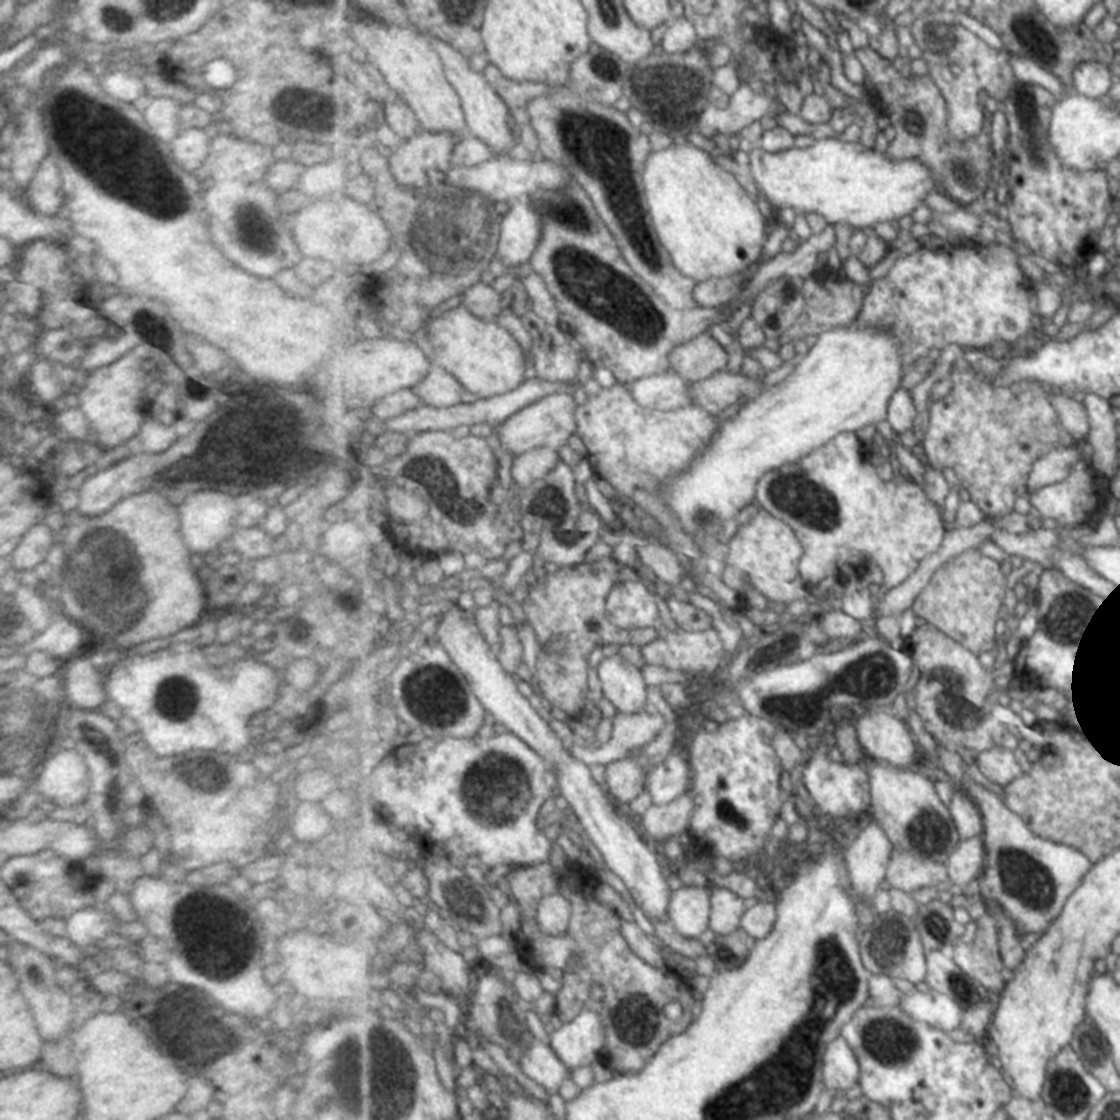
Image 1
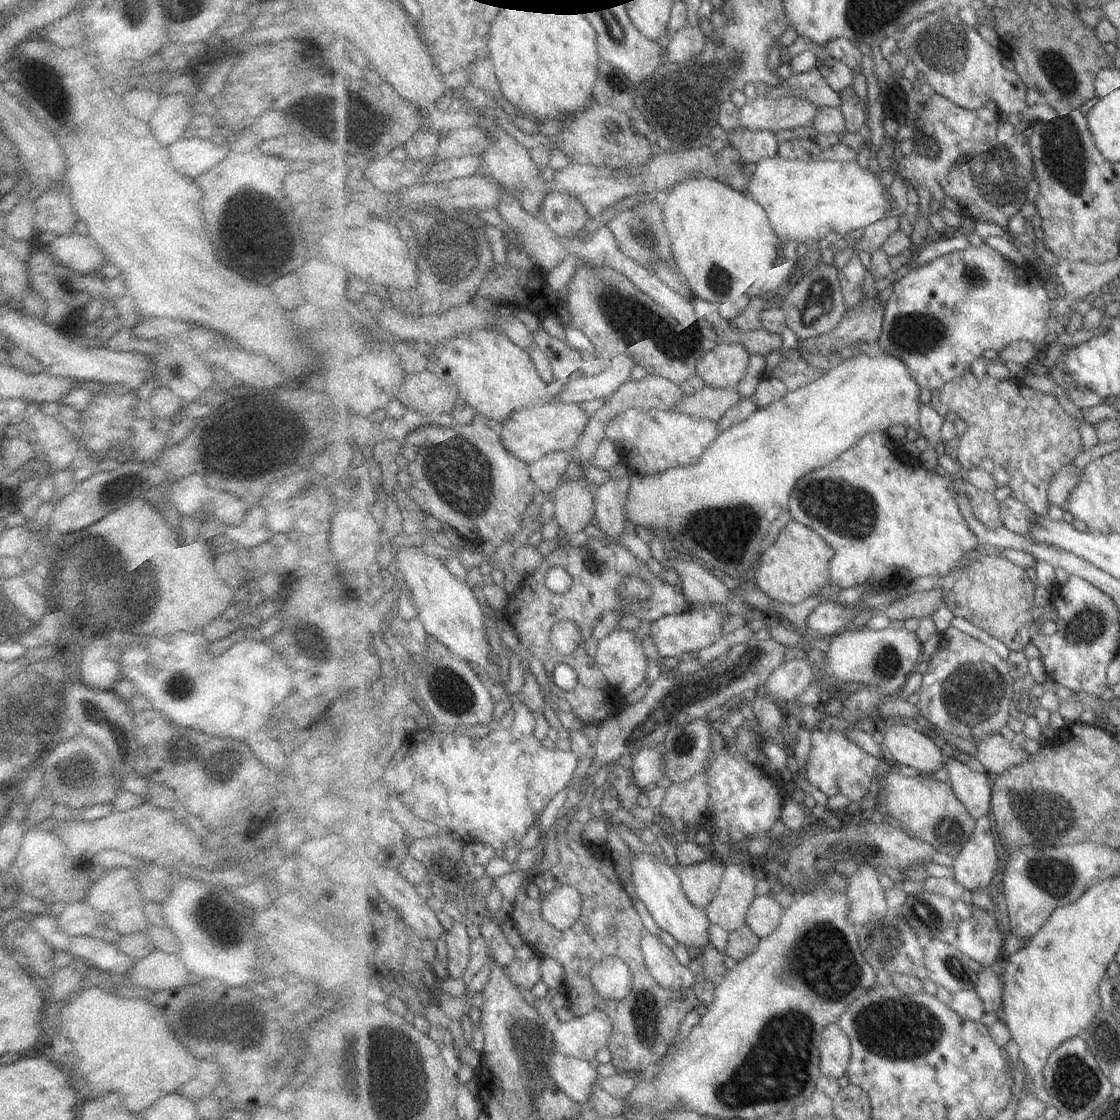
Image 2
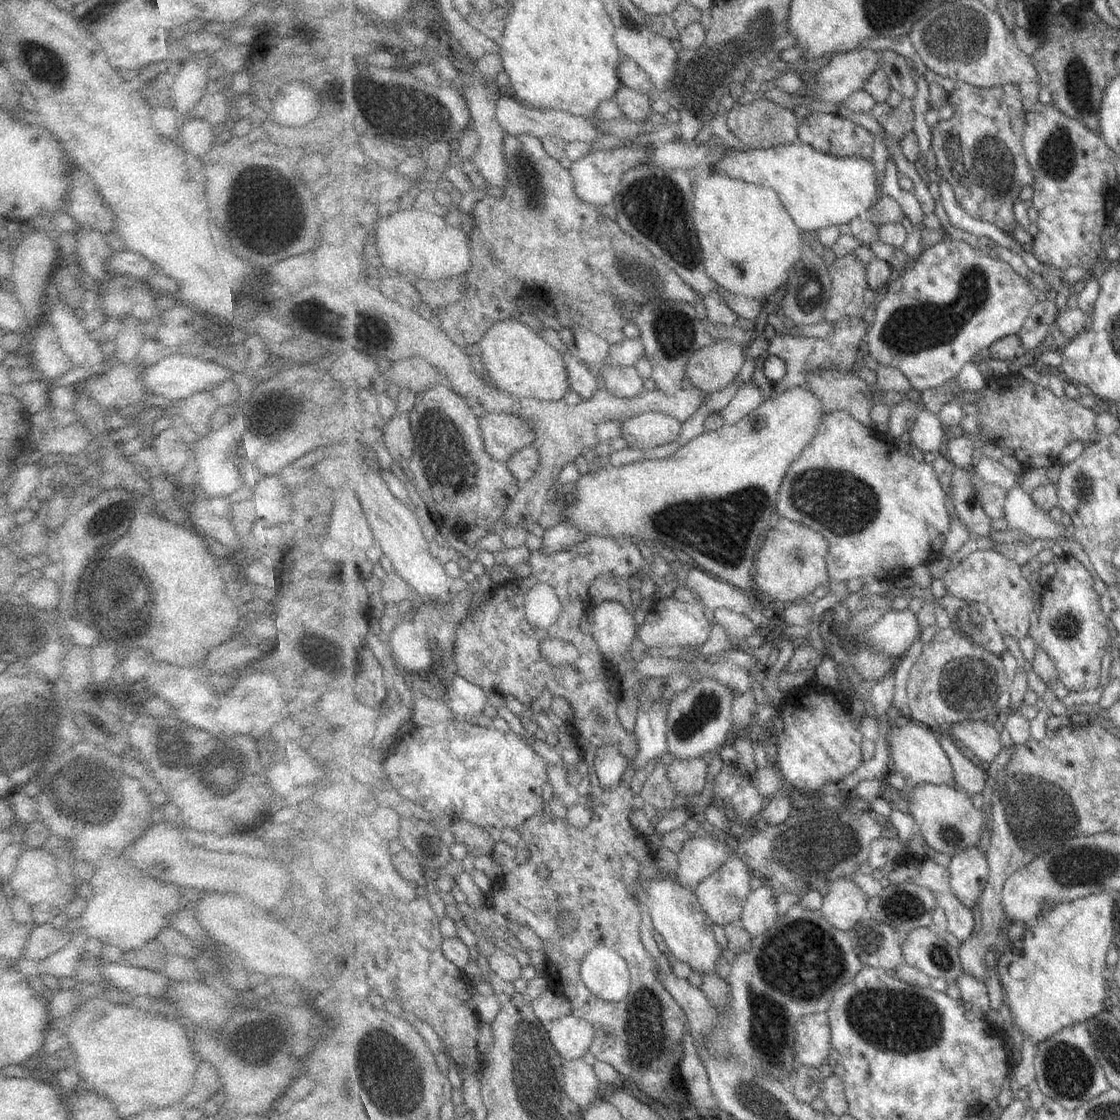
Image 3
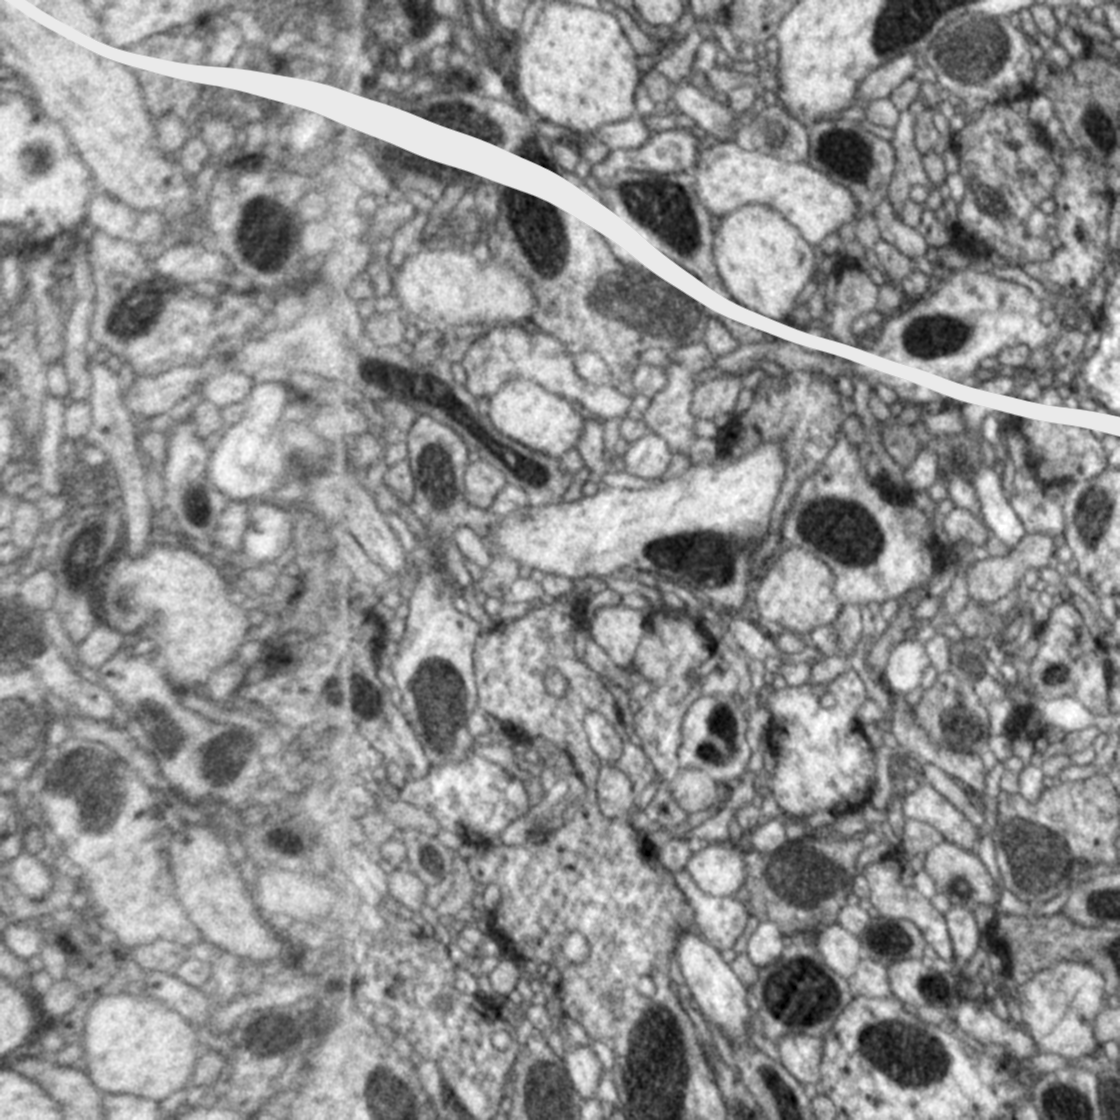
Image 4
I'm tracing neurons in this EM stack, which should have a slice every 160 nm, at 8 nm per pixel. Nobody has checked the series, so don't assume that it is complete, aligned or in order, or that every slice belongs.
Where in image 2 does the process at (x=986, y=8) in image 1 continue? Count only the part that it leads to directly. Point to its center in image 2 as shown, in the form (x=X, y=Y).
(x=1054, y=50)

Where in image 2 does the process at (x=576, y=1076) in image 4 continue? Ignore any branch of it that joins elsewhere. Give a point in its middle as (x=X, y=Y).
(x=583, y=1038)

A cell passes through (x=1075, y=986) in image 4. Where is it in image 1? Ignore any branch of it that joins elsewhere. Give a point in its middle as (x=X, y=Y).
(x=1036, y=1017)

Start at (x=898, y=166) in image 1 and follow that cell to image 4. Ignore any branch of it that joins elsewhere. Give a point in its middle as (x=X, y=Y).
(x=728, y=177)

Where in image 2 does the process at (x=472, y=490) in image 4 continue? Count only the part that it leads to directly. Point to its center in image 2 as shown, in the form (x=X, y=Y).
(x=530, y=435)

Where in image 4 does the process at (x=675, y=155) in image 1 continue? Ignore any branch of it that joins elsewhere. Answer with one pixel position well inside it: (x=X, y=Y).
(x=765, y=261)

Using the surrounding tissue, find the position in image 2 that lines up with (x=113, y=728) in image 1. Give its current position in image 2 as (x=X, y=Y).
(x=112, y=718)

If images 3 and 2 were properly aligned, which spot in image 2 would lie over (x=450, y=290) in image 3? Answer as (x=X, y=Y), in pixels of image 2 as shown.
(x=442, y=309)

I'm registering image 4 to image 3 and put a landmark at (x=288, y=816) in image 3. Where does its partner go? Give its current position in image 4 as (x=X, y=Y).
(x=280, y=813)

